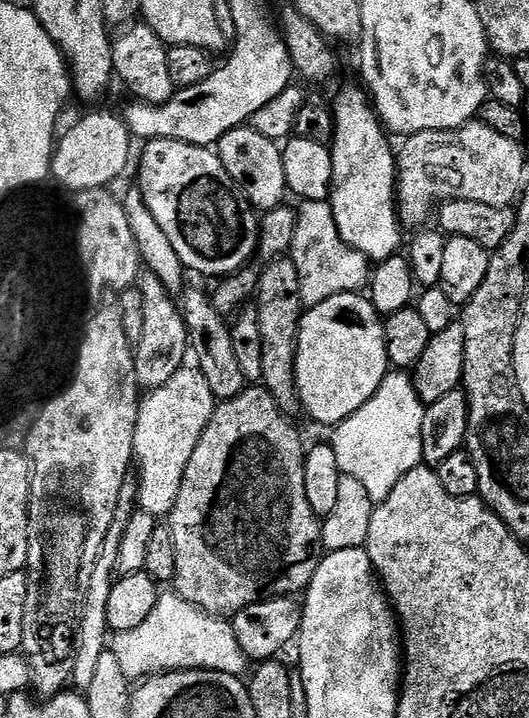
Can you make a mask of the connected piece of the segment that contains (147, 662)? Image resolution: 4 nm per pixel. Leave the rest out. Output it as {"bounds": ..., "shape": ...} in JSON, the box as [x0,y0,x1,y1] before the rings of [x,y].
{"bounds":[110,591,246,682],"shape":[[[175,591],[157,595],[154,610],[146,614],[146,620],[132,630],[117,632],[111,637],[110,650],[118,660],[122,674],[128,682],[140,682],[165,672],[179,672],[181,670],[203,670],[205,673],[225,672],[231,676],[243,677],[246,657],[234,638],[229,621],[219,615],[205,612],[203,608],[177,596]]]}

